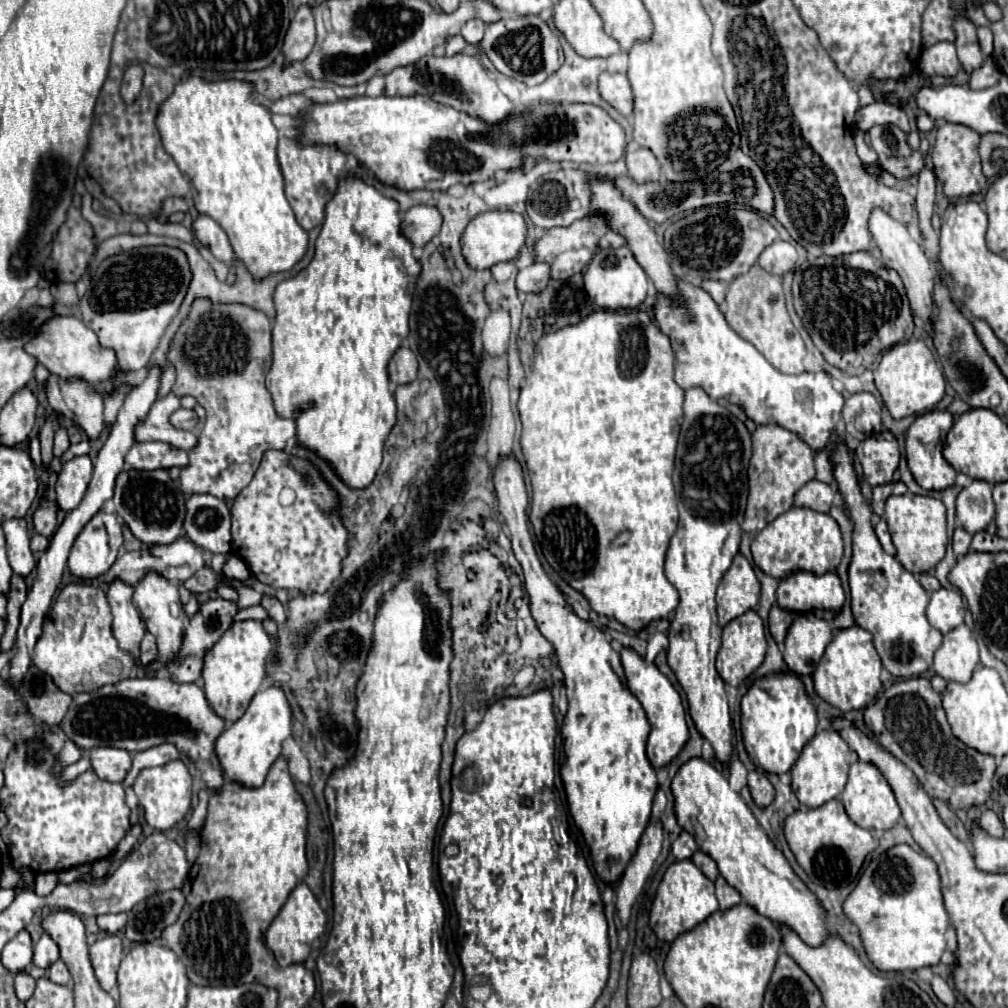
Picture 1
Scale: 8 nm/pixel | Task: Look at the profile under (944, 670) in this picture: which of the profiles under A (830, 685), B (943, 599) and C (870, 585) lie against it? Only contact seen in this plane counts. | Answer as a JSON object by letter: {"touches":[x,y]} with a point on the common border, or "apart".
{"A":"apart","B":{"touches":[953,628]},"C":{"touches":[936,650]}}

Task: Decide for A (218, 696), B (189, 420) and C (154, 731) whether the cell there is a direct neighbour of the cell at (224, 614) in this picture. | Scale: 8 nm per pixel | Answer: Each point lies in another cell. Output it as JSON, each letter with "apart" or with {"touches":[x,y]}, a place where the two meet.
{"A":{"touches":[211,649]},"B":"apart","C":{"touches":[182,682]}}

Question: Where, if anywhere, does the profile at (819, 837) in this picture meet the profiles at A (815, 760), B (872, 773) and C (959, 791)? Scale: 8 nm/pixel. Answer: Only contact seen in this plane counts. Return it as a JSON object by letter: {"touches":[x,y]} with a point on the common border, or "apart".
{"A":{"touches":[821,805]},"B":{"touches":[851,819]},"C":"apart"}

